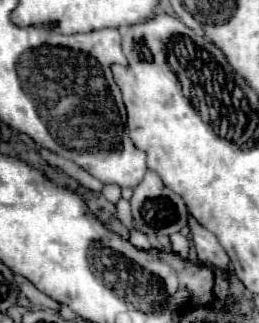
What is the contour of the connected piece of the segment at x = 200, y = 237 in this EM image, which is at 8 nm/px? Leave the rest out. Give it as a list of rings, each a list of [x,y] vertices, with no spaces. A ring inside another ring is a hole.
[[[188,216],[188,226],[190,226],[192,240],[194,240],[194,246],[196,246],[196,252],[198,252],[198,260],[202,264],[210,264],[210,266],[228,270],[230,258],[224,252],[224,248],[220,246],[218,238],[210,230],[206,230],[202,224],[198,224],[192,216]]]

